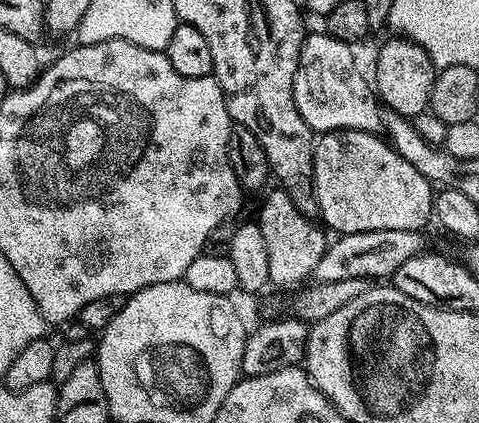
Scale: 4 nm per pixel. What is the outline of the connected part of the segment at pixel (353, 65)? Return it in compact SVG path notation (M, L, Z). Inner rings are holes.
M310 32L303 38L296 77L293 78L293 100L296 109L311 131L326 134L328 131L360 131L379 134L382 131L382 105L371 80L360 71L351 44L327 34Z

